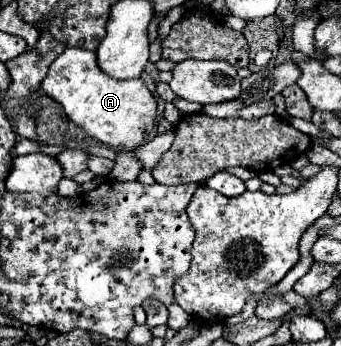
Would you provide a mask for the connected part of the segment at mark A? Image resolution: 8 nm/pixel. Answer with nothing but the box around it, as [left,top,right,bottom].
[42,47,156,149]

